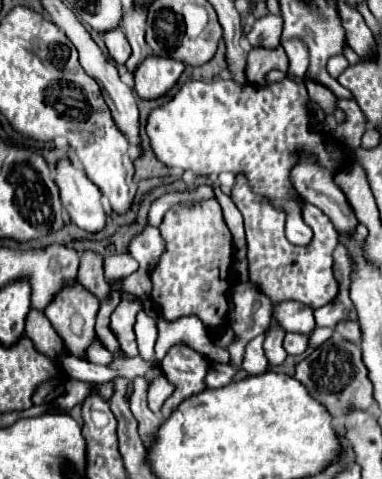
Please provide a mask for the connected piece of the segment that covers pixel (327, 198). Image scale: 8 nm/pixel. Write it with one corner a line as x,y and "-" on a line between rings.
301,161
291,171
291,179
305,201
319,207
331,219
337,233
347,237
355,233
359,221
343,191
333,183
333,177
323,167
319,167
315,161

